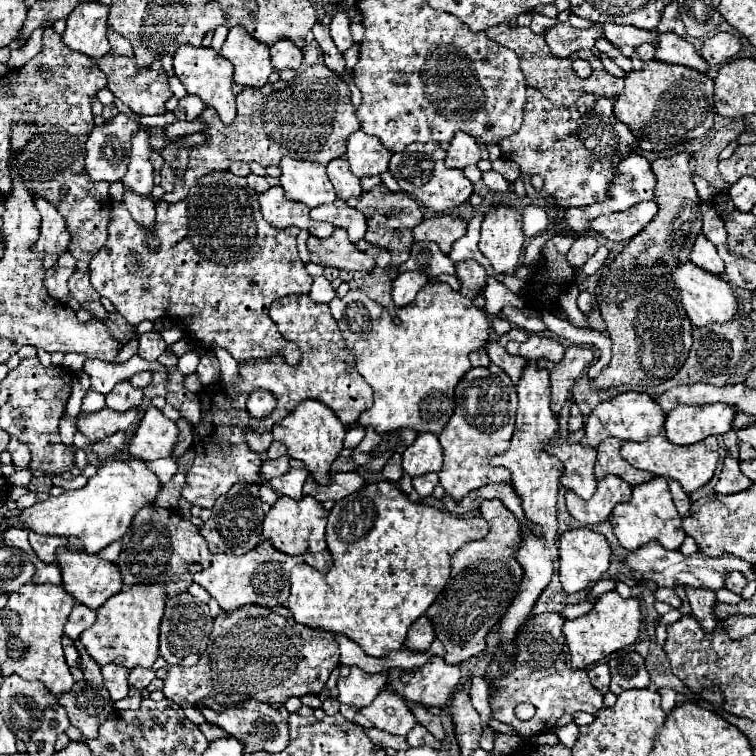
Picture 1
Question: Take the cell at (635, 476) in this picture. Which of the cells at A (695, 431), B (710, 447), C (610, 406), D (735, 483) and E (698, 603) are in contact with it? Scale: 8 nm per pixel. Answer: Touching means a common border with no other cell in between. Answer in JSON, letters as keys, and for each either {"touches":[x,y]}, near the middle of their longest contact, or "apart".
{"A":"apart","B":{"touches":[631,463]},"C":{"touches":[609,437]},"D":"apart","E":"apart"}

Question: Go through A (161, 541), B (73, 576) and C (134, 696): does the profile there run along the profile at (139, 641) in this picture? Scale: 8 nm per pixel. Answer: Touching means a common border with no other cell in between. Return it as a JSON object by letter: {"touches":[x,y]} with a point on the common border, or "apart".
{"A":{"touches":[146,583]},"B":{"touches":[111,597]},"C":"apart"}

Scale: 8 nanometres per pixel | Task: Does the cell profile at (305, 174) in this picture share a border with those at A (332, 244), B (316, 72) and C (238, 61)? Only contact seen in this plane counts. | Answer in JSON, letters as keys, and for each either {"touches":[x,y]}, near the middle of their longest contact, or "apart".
{"A":"apart","B":{"touches":[301,159]},"C":"apart"}

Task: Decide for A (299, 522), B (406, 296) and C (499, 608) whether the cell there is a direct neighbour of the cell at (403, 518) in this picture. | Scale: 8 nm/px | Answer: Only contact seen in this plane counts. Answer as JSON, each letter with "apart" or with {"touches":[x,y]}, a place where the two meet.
{"A":{"touches":[327,545]},"B":"apart","C":{"touches":[454,554]}}

